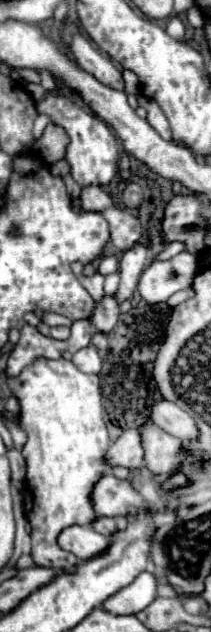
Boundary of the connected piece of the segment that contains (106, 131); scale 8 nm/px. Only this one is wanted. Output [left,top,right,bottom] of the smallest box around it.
[36,89,120,185]

